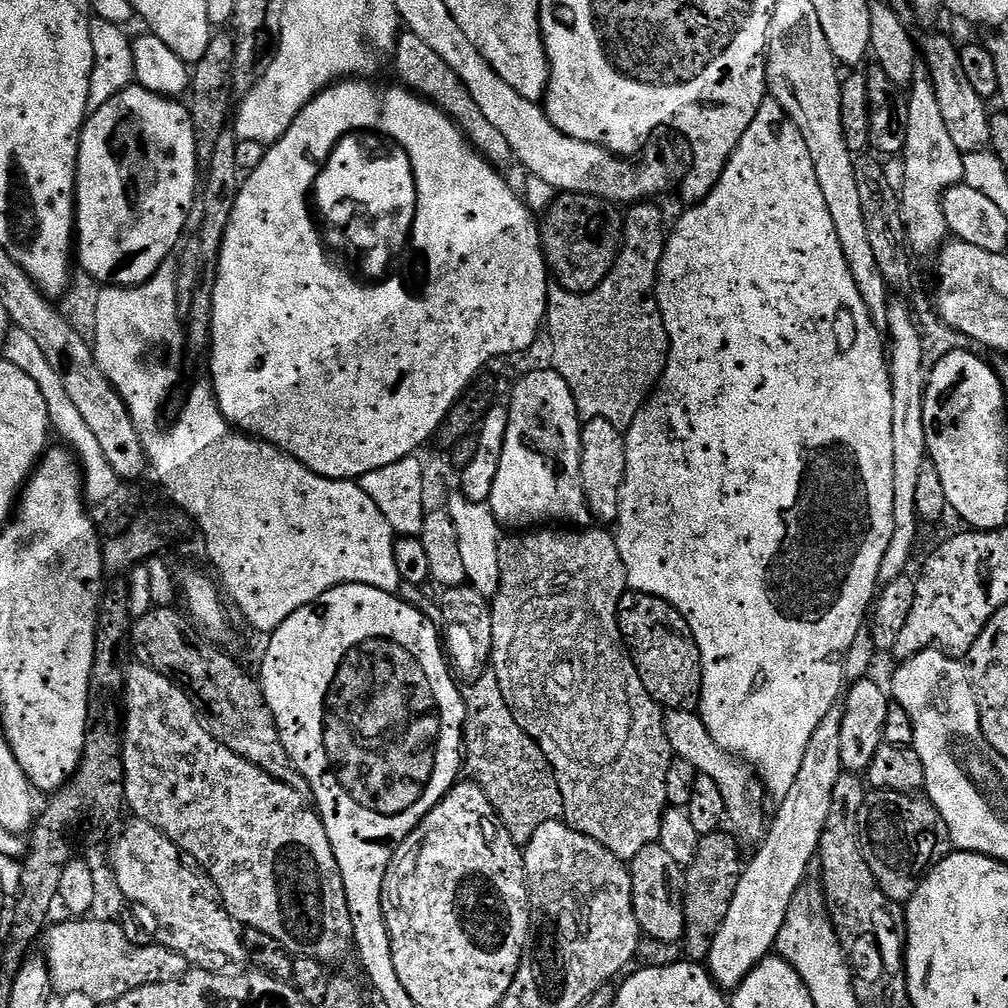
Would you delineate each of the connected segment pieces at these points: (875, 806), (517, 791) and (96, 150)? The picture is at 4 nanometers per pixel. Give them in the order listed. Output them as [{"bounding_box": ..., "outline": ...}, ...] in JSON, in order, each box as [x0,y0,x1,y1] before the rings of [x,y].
[{"bounding_box":[856,790,946,902],"outline":[[[872,790],[865,795],[862,810],[858,810],[856,837],[860,839],[860,853],[890,902],[912,899],[933,863],[936,848],[946,844],[944,824],[935,806],[927,798],[920,797],[919,800],[918,797],[903,792]]]},{"bounding_box":[462,674,564,846],"outline":[[[484,674],[475,682],[467,685],[463,693],[464,705],[466,706],[466,718],[464,719],[464,730],[462,733],[462,748],[466,755],[462,760],[462,768],[467,779],[478,785],[490,798],[492,809],[496,812],[496,818],[500,825],[510,834],[515,844],[521,846],[530,842],[534,830],[551,820],[560,820],[564,814],[562,806],[562,794],[558,790],[556,775],[548,767],[542,750],[532,739],[518,726],[506,698],[502,698],[502,690],[498,686],[496,677]]]},{"bounding_box":[74,86,198,288],"outline":[[[129,86],[122,89],[106,106],[95,109],[85,119],[84,128],[80,132],[80,145],[76,159],[76,219],[74,221],[74,256],[80,259],[80,268],[92,280],[97,280],[100,286],[115,286],[118,288],[137,288],[145,284],[152,276],[165,267],[164,259],[171,257],[177,251],[176,243],[184,233],[188,222],[188,213],[193,211],[194,201],[198,196],[198,180],[196,184],[196,147],[194,125],[188,113],[187,103],[176,98],[159,96],[150,90],[139,86]]]}]

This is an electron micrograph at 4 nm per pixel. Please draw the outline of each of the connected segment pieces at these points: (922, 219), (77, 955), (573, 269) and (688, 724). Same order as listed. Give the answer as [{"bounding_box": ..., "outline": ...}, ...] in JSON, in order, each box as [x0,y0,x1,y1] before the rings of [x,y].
[{"bounding_box":[898,78,964,256],"outline":[[[928,78],[913,79],[908,92],[908,117],[903,117],[902,131],[904,133],[904,151],[902,161],[904,160],[904,181],[900,184],[900,204],[898,211],[901,220],[904,221],[904,236],[906,244],[913,253],[924,256],[927,252],[935,253],[949,239],[950,233],[946,222],[944,221],[944,210],[942,207],[942,197],[944,191],[953,188],[961,183],[964,178],[962,153],[958,146],[950,139],[950,132],[946,130],[946,124],[942,122],[942,112],[938,110],[938,98],[932,89],[932,81]]]},{"bounding_box":[42,919,189,1006],"outline":[[[67,919],[61,924],[53,923],[42,936],[42,956],[48,964],[51,991],[57,997],[86,994],[94,998],[97,1005],[103,1006],[106,1002],[114,1002],[130,994],[130,990],[138,990],[147,984],[177,980],[189,971],[187,958],[179,956],[163,943],[135,944],[128,940],[127,934],[118,925],[108,920]]]},{"bounding_box":[538,192,621,292],"outline":[[[565,192],[555,198],[538,224],[544,263],[551,279],[567,292],[593,292],[610,274],[620,251],[621,221],[612,217],[611,207],[597,196]]]},{"bounding_box":[664,710,766,846],"outline":[[[672,710],[664,718],[664,730],[666,738],[672,747],[673,757],[677,760],[688,762],[699,775],[714,778],[714,783],[717,784],[718,790],[722,790],[722,802],[726,802],[726,820],[729,825],[732,823],[733,829],[731,828],[731,831],[734,833],[735,839],[740,842],[745,840],[746,843],[752,844],[751,846],[759,845],[766,831],[766,816],[764,820],[765,785],[760,777],[756,775],[751,765],[745,764],[743,760],[723,752],[714,740],[710,738],[710,734],[699,715],[695,711],[688,711],[692,710]]]}]

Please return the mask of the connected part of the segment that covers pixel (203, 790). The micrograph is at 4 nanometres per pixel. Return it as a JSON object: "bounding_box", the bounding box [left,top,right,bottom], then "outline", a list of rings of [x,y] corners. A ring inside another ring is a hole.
{"bounding_box":[122,662,354,966],"outline":[[[139,662],[133,663],[133,668],[130,667],[124,673],[124,690],[122,693],[122,761],[124,765],[124,798],[127,807],[132,808],[131,815],[138,820],[145,820],[150,822],[150,826],[160,829],[160,833],[163,834],[167,840],[171,840],[177,848],[180,849],[181,853],[185,857],[193,856],[198,863],[201,864],[199,867],[202,869],[203,875],[208,876],[212,880],[212,885],[216,888],[216,895],[220,898],[220,903],[224,905],[224,909],[228,912],[229,916],[236,921],[237,925],[243,926],[244,928],[253,928],[258,930],[262,934],[270,934],[270,938],[274,938],[278,941],[281,946],[287,952],[291,952],[293,957],[305,956],[311,960],[316,960],[320,964],[325,966],[333,966],[339,960],[344,960],[353,951],[354,945],[352,943],[352,923],[350,922],[350,910],[346,906],[346,890],[342,886],[342,878],[340,877],[340,871],[338,870],[338,862],[334,858],[334,850],[330,846],[330,838],[326,834],[324,829],[324,823],[320,821],[319,815],[309,805],[305,800],[302,799],[298,794],[294,794],[294,790],[290,790],[290,786],[286,786],[282,782],[278,782],[274,778],[270,778],[270,774],[266,774],[258,766],[254,766],[250,762],[246,762],[241,758],[241,756],[236,756],[230,751],[226,746],[222,746],[217,742],[210,733],[204,729],[203,723],[199,716],[196,715],[196,707],[190,702],[190,698],[178,687],[176,684],[171,684],[166,678],[162,678],[162,674],[158,674],[153,668],[148,668],[146,665]]]}

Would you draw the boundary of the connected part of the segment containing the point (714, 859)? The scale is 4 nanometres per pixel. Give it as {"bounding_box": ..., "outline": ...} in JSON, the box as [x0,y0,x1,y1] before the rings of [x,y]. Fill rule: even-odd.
{"bounding_box":[682,830,742,961],"outline":[[[724,830],[701,836],[694,862],[687,865],[686,871],[683,873],[684,939],[682,941],[682,949],[684,948],[685,954],[688,955],[685,957],[689,961],[707,961],[714,938],[726,918],[726,910],[730,910],[730,902],[734,898],[734,890],[738,890],[738,882],[740,881],[740,873],[742,871],[742,859],[740,860],[740,852],[736,847],[738,847],[737,841]]]}

